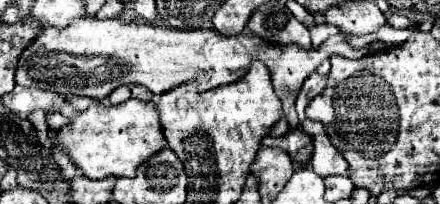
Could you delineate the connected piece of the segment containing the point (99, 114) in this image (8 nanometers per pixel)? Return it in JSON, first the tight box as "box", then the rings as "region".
{"box":[54,100,168,180],"region":[[[128,100],[118,106],[92,104],[70,124],[58,130],[54,144],[56,150],[64,152],[72,160],[72,164],[92,180],[102,180],[104,176],[132,178],[142,162],[146,162],[152,154],[164,150],[166,146],[168,144],[162,134],[154,104],[140,100]]]}

